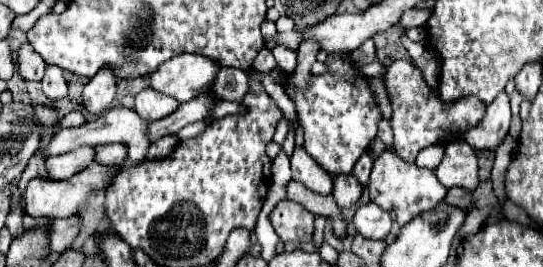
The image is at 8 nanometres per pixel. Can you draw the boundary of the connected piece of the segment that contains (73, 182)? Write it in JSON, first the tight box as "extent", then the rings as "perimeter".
{"extent":[25,163,117,217],"perimeter":[[[93,163],[89,169],[77,173],[71,179],[65,181],[45,181],[45,179],[33,179],[27,185],[27,193],[25,193],[25,213],[31,217],[71,217],[79,211],[83,199],[87,199],[89,193],[101,189],[107,185],[107,181],[113,181],[117,173],[113,173],[113,169],[105,169],[99,163]]]}

